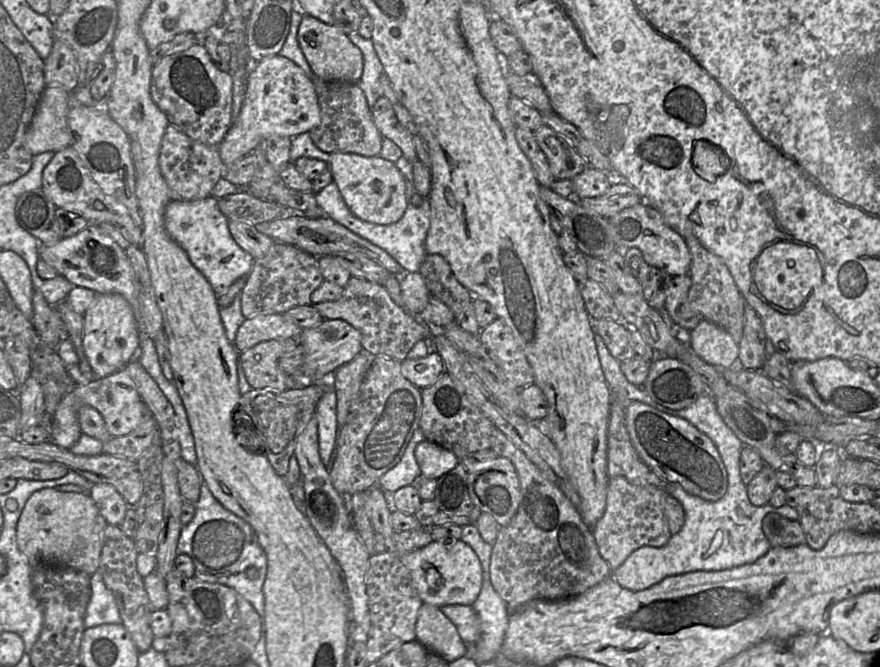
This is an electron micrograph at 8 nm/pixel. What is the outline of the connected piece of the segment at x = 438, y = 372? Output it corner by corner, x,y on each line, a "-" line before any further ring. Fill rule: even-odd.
432,348
431,352
423,358
409,359
406,357
402,361
403,375
419,389
434,384
444,372
443,359

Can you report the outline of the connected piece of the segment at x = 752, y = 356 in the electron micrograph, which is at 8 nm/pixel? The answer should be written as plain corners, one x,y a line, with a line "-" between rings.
750,307
745,309
745,323
741,340
738,343
739,365
745,369
761,371
775,347
764,330
758,314

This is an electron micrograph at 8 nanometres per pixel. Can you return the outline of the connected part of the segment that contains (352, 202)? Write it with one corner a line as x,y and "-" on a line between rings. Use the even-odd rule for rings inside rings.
353,153
330,154
328,170
351,212
361,220
389,225
404,214
409,202
406,196
406,180
394,162
373,156
365,157

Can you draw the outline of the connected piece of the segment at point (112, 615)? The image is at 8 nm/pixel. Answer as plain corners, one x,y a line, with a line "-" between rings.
98,569
91,576
91,599
86,609
84,625
87,629
103,624
122,624
122,618
115,597

